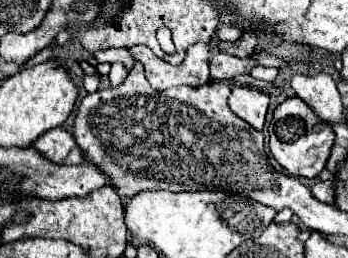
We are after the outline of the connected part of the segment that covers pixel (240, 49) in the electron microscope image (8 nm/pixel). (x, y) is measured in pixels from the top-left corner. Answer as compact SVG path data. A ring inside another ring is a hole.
M244 32L238 42L220 42L220 52L232 54L236 58L248 58L254 54L256 48L256 34Z

